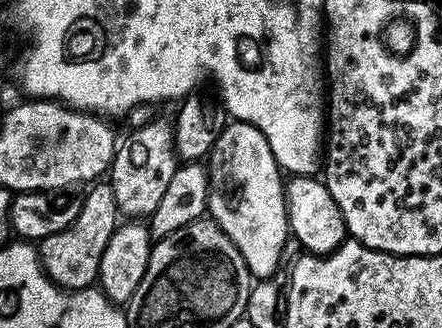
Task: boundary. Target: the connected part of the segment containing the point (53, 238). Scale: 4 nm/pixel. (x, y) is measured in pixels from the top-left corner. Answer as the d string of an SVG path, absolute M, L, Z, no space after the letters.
M98 181L90 190L93 191L81 202L81 211L77 219L67 228L42 238L39 242L41 267L45 269L46 276L63 290L82 290L84 286L92 286L97 282L103 248L107 248L107 240L111 240L114 230L119 225L115 192L108 181Z

